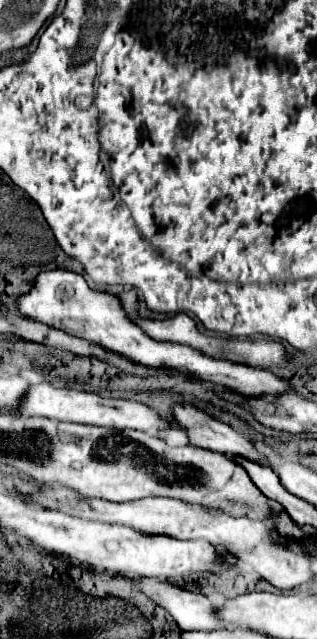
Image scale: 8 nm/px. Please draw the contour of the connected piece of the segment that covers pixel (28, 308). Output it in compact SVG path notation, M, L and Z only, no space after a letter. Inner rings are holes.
M58 268L58 270L40 272L32 282L30 292L20 294L16 298L16 308L24 318L30 318L30 320L46 324L50 328L62 330L70 336L84 338L92 344L98 344L112 352L118 352L118 354L134 360L136 364L142 364L148 368L174 368L174 370L186 372L194 378L228 386L248 398L252 398L252 396L282 396L282 394L294 392L290 382L282 376L276 376L274 372L250 368L250 366L242 366L242 364L232 364L226 360L214 360L208 356L200 356L200 352L194 352L192 348L182 348L180 344L160 344L156 340L146 338L146 334L142 334L142 330L134 322L126 320L116 296L90 288L80 274L70 272L70 270Z

